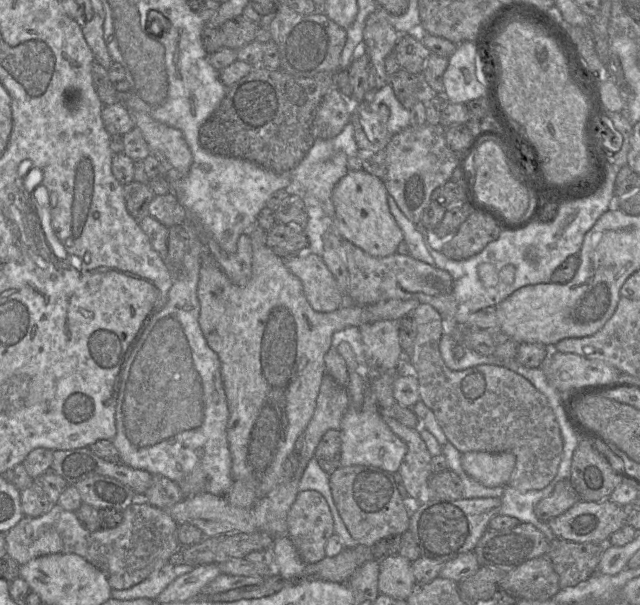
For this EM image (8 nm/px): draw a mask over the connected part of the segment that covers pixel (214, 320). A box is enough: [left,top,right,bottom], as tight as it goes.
[197,225,420,500]

